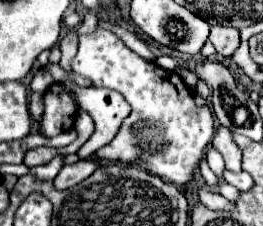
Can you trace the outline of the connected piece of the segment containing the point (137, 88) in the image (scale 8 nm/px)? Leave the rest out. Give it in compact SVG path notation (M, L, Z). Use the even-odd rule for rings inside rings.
M106 28L80 36L72 70L88 78L96 88L102 86L120 92L132 106L132 112L124 118L114 140L96 150L94 158L98 162L140 166L146 172L180 186L194 178L194 170L204 158L204 150L214 136L214 116L208 104L198 106L194 102L192 90L180 76L176 76L176 84L174 72L166 72L158 64L144 60Z

